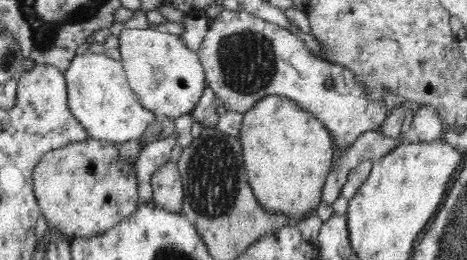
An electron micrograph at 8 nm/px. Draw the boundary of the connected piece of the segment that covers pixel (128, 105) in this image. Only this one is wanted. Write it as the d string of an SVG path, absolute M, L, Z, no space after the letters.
M99 51L86 52L73 58L64 75L69 112L73 113L89 136L117 144L139 139L145 130L151 128L150 124L156 116L147 111L134 95L119 60L100 54Z

